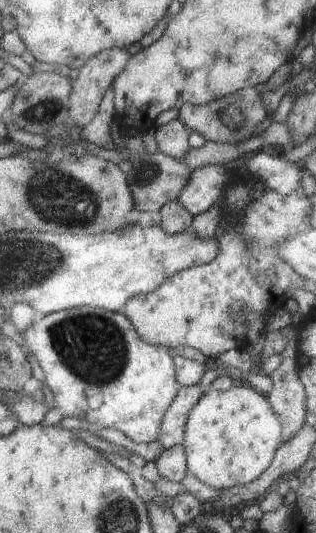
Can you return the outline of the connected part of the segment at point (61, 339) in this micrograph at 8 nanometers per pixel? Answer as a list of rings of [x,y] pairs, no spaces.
[[[80,307],[72,310],[62,311],[49,316],[37,316],[35,322],[30,329],[22,332],[23,346],[31,352],[41,364],[46,375],[47,386],[52,390],[55,396],[55,408],[47,415],[45,420],[46,426],[58,426],[67,417],[77,417],[88,419],[98,428],[116,428],[125,435],[129,436],[133,442],[138,444],[156,443],[159,434],[162,433],[162,423],[165,421],[167,410],[170,409],[171,402],[175,401],[177,394],[177,382],[175,380],[175,370],[173,370],[173,362],[169,349],[165,346],[153,346],[147,343],[138,331],[135,330],[134,324],[127,318],[124,313],[115,313],[101,308]]]

